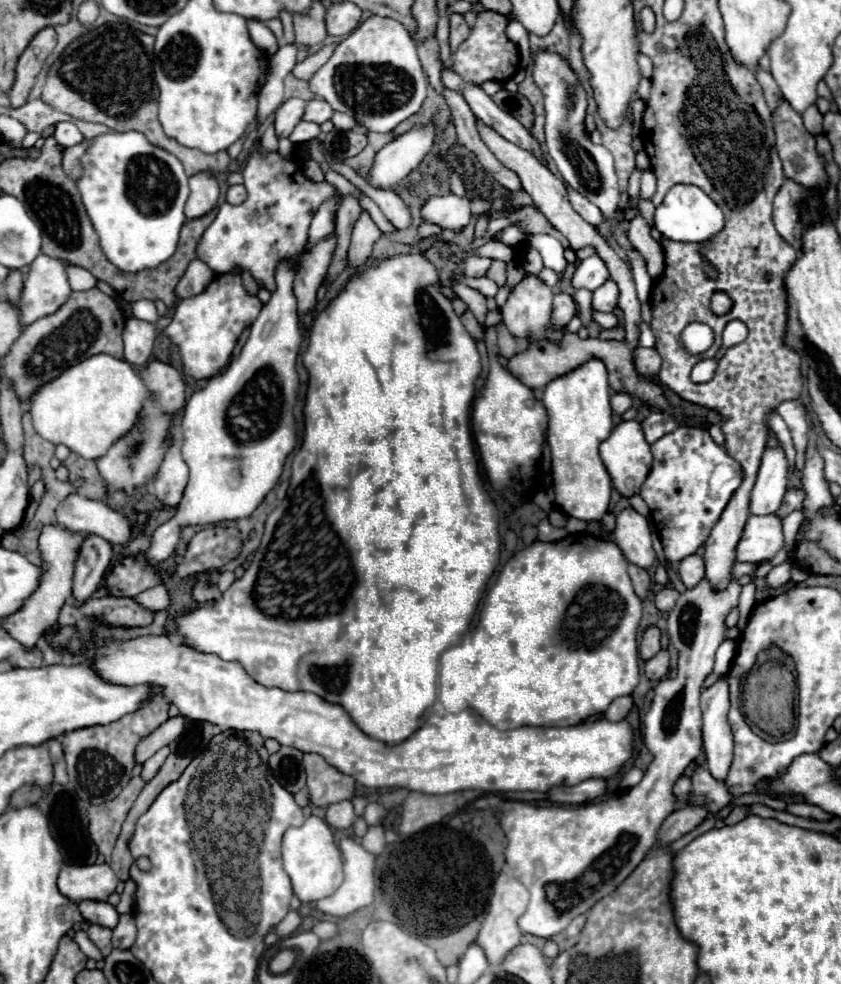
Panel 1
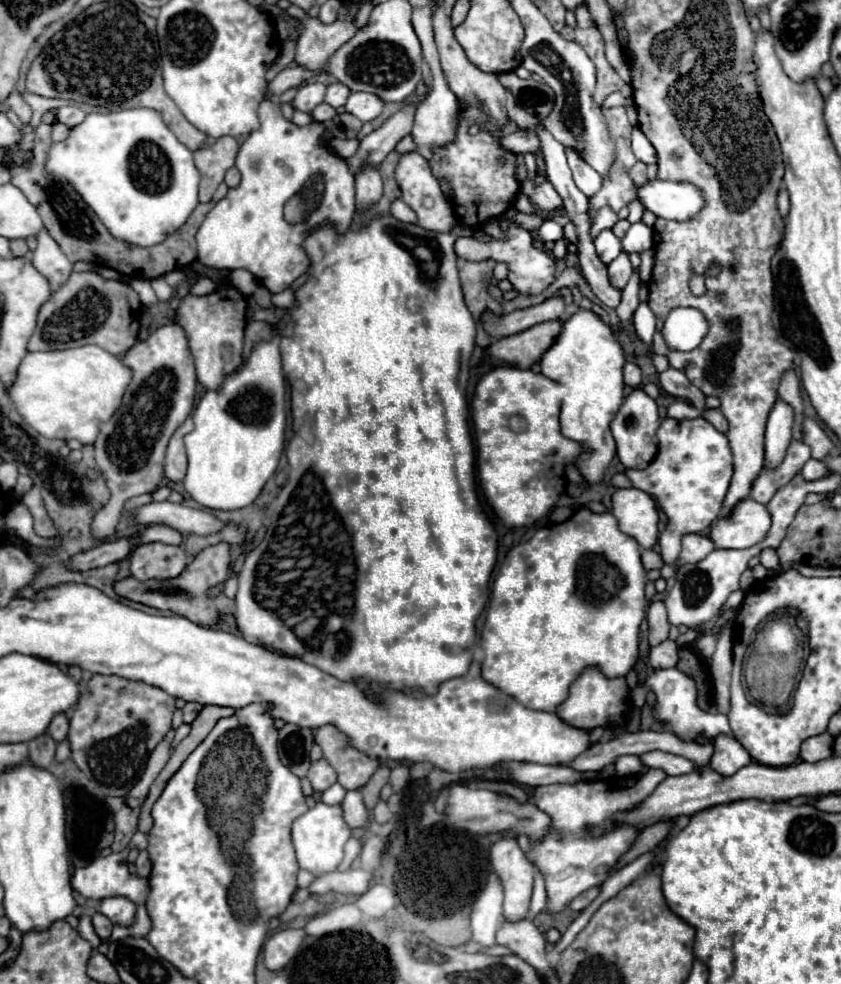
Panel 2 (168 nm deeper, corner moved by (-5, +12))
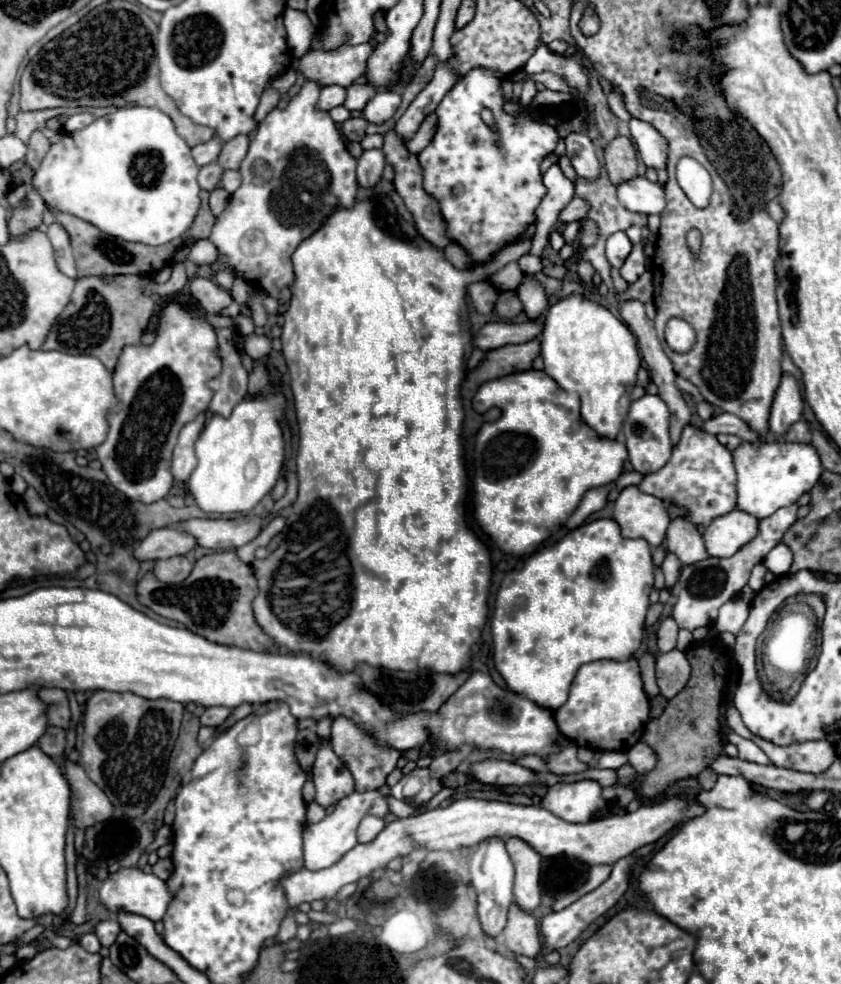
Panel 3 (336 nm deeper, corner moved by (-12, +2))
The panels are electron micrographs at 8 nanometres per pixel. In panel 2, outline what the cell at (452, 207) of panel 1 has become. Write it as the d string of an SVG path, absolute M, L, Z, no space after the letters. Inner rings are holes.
M407 152L401 156L401 160L395 168L395 180L401 190L401 200L413 208L413 212L417 214L417 224L421 228L433 230L433 232L451 232L453 230L453 226L457 224L453 208L445 200L441 186L439 186L439 180L431 174L429 162L419 152Z

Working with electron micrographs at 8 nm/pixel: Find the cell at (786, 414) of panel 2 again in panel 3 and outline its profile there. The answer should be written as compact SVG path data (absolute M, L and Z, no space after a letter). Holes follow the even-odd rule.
M782 374L776 398L770 410L770 432L774 438L784 438L788 428L802 418L802 396L796 378Z

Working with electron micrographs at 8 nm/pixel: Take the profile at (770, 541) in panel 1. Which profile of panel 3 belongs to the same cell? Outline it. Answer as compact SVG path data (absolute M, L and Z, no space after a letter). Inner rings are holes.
M732 510L716 518L704 530L704 542L708 554L714 558L730 558L752 538L758 536L758 522L760 520L756 516L744 510Z

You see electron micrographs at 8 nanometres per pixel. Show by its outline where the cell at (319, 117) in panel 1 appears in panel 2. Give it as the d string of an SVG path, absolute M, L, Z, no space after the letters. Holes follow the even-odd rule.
M335 82L335 84L331 84L331 86L327 88L325 102L327 102L327 104L331 104L333 108L339 108L339 106L343 106L343 104L347 102L349 94L351 94L351 92L349 92L349 88L345 88L345 84Z

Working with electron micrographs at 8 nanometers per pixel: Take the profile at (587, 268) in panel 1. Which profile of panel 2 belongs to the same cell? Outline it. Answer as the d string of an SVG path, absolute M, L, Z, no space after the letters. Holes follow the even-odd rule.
M603 230L595 238L595 248L597 248L597 254L603 264L609 264L611 260L615 260L619 256L619 252L623 250L621 240L613 234L613 230Z

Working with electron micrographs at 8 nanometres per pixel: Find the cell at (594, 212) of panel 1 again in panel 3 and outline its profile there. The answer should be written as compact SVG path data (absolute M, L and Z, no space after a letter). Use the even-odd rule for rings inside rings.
M568 134L566 142L566 156L572 162L576 174L588 182L596 182L600 178L600 162L594 152L594 144L588 140L586 134Z

